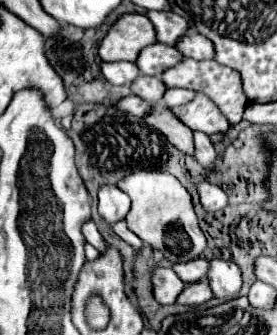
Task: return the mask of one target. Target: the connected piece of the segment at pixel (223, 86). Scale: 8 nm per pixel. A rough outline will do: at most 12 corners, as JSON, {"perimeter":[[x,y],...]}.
{"perimeter":[[183,59],[161,75],[167,87],[205,93],[229,119],[247,97],[235,69]]}

